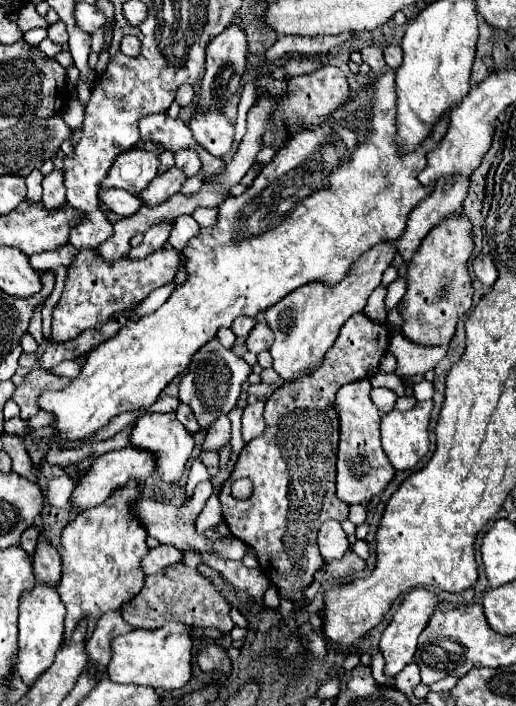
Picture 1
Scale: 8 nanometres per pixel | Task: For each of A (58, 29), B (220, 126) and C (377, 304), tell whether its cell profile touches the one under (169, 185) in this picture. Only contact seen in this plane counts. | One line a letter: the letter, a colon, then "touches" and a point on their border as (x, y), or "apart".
A: apart
B: apart
C: apart

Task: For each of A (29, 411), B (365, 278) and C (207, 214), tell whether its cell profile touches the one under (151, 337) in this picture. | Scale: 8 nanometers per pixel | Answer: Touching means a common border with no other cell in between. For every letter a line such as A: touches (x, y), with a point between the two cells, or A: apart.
A: touches (48, 390)
B: touches (321, 283)
C: touches (216, 220)

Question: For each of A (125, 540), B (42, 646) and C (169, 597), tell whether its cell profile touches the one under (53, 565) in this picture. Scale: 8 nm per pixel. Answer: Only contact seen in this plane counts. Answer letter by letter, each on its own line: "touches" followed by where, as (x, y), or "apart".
A: touches (61, 566)
B: touches (46, 584)
C: apart

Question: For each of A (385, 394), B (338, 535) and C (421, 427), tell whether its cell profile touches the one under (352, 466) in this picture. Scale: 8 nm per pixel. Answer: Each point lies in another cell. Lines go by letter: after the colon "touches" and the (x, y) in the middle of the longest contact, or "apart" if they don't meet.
A: touches (374, 403)
B: apart
C: touches (382, 446)

